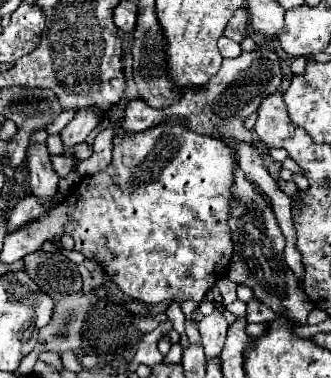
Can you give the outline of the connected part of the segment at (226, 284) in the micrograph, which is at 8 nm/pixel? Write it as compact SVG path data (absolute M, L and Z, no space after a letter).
M219 278L216 286L220 290L220 294L222 294L222 302L224 304L230 304L230 302L236 300L236 284L232 284L228 278Z

